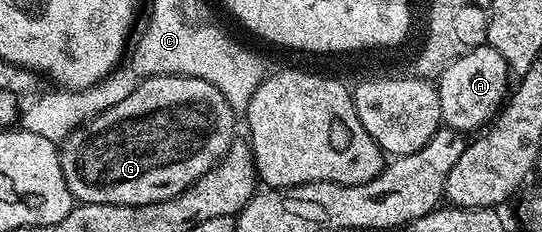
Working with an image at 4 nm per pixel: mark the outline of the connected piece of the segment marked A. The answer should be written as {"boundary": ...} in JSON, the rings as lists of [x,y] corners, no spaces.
{"boundary":[[[483,45],[464,53],[464,57],[456,57],[456,61],[452,61],[448,69],[444,69],[436,86],[443,124],[453,131],[478,133],[497,116],[511,94],[512,72],[504,57],[496,53],[494,47]]]}

